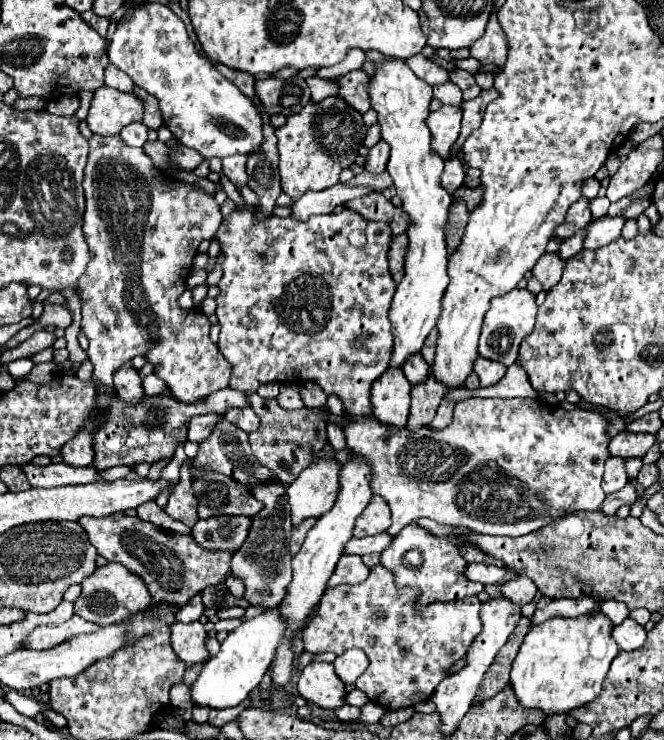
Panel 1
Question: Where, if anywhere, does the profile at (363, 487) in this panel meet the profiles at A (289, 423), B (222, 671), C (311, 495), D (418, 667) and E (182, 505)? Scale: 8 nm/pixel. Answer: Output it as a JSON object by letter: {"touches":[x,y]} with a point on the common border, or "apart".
{"A":"apart","B":{"touches":[281,636]},"C":{"touches":[337,494]},"D":{"touches":[321,596]},"E":"apart"}

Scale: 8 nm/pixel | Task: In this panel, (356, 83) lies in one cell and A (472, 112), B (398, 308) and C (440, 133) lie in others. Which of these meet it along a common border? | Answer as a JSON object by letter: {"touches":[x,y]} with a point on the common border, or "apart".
{"A":"apart","B":{"touches":[368,93]},"C":"apart"}

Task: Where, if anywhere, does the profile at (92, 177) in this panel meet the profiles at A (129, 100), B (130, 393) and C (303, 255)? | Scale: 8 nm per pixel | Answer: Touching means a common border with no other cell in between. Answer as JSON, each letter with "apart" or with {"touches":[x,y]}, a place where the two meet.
{"A":{"touches":[106,135]},"B":{"touches":[113,376]},"C":{"touches":[227,361]}}

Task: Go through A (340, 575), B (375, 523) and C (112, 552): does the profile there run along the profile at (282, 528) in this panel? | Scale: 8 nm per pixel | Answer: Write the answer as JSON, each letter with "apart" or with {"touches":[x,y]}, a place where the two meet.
{"A":"apart","B":"apart","C":{"touches":[231,566]}}

